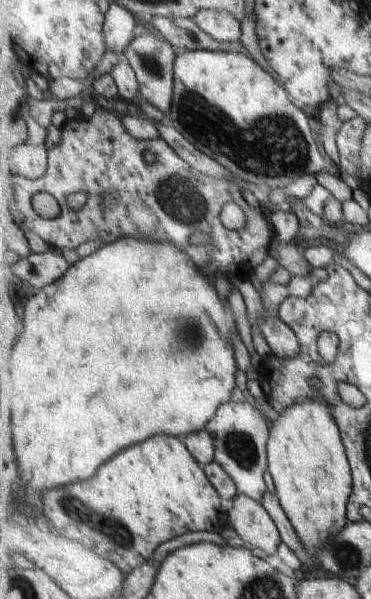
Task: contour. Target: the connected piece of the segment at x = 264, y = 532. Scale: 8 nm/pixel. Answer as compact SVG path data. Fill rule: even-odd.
M238 493L227 517L237 532L238 543L247 547L259 547L268 555L278 551L282 541L281 533L261 502Z

